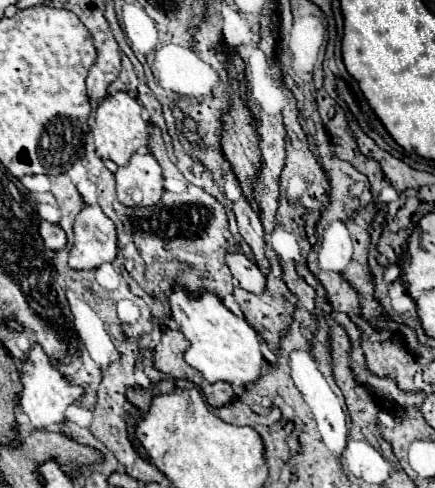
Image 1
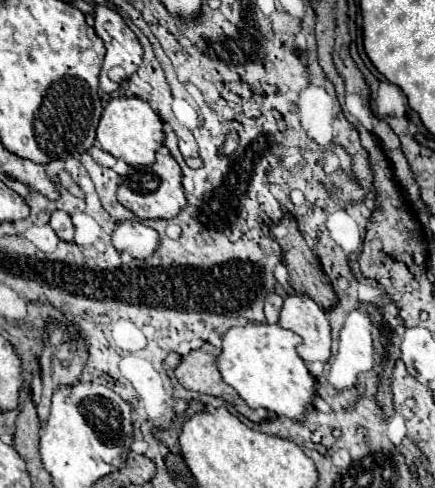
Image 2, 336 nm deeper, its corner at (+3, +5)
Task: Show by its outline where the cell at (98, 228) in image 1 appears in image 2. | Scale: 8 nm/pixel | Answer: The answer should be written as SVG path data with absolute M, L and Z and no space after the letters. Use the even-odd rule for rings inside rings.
M123 221L113 231L113 245L135 259L147 259L159 247L159 233L139 221Z

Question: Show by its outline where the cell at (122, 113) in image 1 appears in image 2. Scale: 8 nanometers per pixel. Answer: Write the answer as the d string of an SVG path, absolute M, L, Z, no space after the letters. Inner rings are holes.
M117 97L105 107L101 121L97 125L97 141L103 151L111 153L115 159L125 161L131 167L145 167L155 163L155 153L163 145L163 121L151 109L151 105L137 97Z

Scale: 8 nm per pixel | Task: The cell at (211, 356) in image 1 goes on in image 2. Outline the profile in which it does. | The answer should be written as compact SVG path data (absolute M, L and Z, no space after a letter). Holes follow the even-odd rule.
M247 323L243 327L231 327L223 335L223 353L217 357L217 367L223 381L229 383L251 409L263 407L281 417L303 421L313 407L317 381L295 349L299 343L301 337L281 325Z

